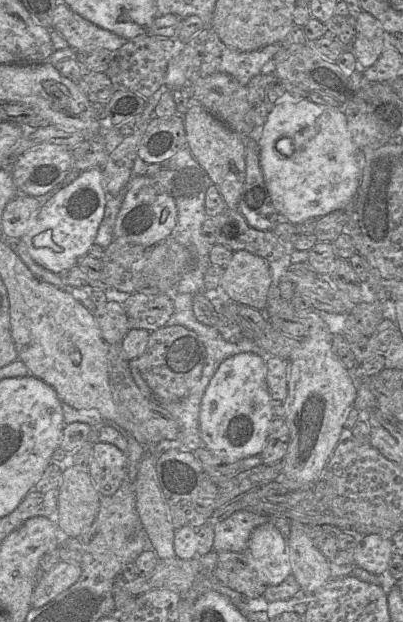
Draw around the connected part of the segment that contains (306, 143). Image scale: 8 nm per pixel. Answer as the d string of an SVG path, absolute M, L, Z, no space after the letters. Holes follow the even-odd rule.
M282 96L273 105L271 105L271 110L267 116L266 122L262 129L261 137L258 141L258 147L259 147L260 165L268 192L278 213L284 215L287 218L288 220L287 223L296 225L311 218L317 219L335 210L348 209L348 221L344 226L343 232L348 234L352 238L354 244L354 236L357 234L359 235L359 227L358 223L356 222L356 214L354 213L354 198L359 186L362 170L365 165L365 157L363 151L361 149L357 149L352 141L352 137L348 128L347 117L343 113L343 110L339 108L328 107L326 105L318 105L312 102L309 98ZM283 137L291 138L293 141L294 152L290 156L284 156L280 154L275 148L276 142Z

